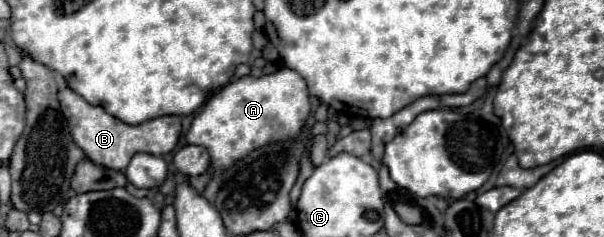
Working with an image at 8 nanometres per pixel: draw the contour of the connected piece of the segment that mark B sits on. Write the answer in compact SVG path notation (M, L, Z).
M63 86L57 92L57 98L59 98L61 112L67 120L67 126L71 130L71 136L77 142L77 146L85 152L85 156L89 160L93 160L101 166L109 166L113 170L127 168L129 160L137 152L147 152L147 154L155 154L155 156L163 156L163 154L171 152L179 140L177 134L181 134L179 116L159 116L159 118L147 120L143 124L131 126L131 124L125 124L125 122L117 120L115 116L107 114L101 106L89 104L85 98L75 94L67 86Z

